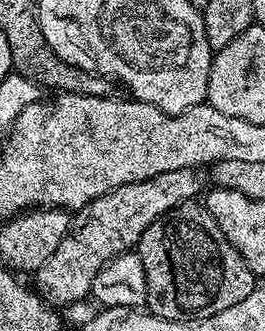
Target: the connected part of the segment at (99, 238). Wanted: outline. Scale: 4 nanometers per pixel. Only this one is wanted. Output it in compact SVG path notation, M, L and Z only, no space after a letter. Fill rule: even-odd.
M195 167L170 169L146 181L127 183L88 202L75 212L71 230L62 239L50 261L35 272L34 285L39 294L55 307L76 303L84 297L86 299L91 294L94 277L109 261L133 250L139 244L142 233L158 217L179 203L193 202L205 190L204 175L203 170Z

